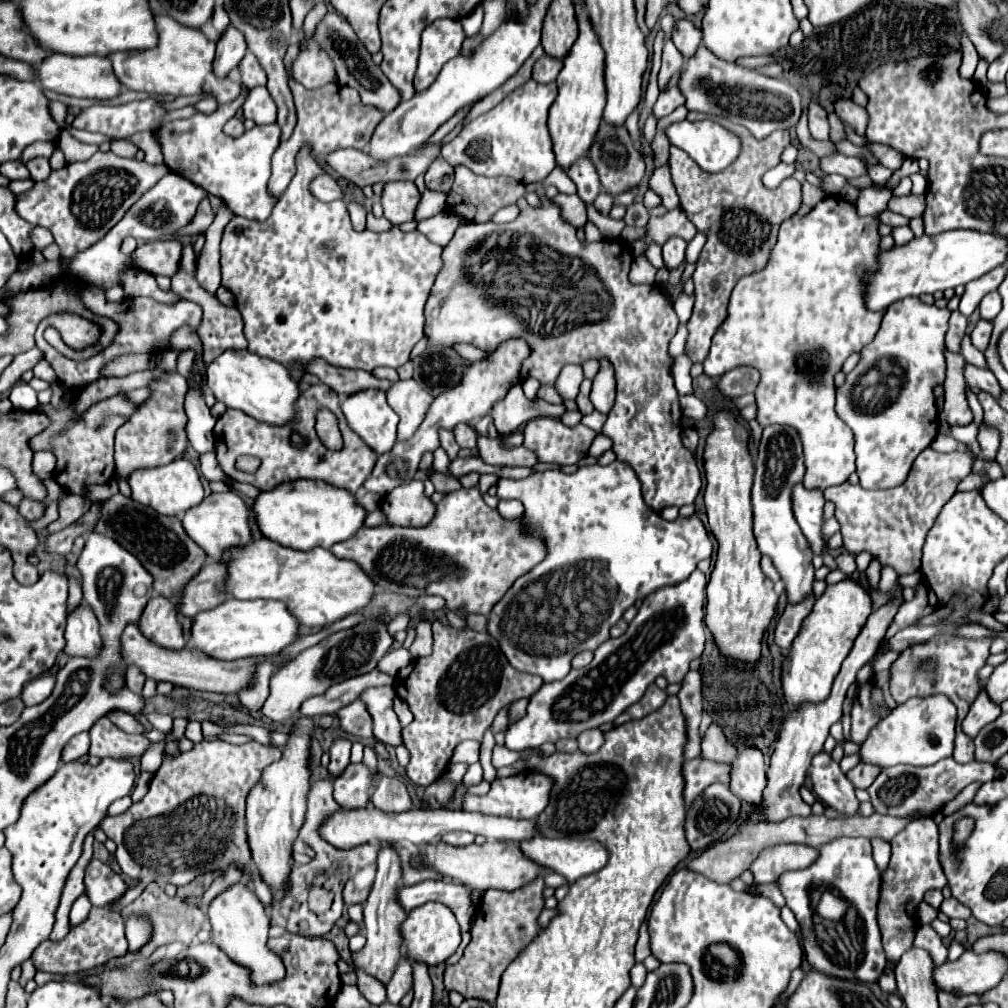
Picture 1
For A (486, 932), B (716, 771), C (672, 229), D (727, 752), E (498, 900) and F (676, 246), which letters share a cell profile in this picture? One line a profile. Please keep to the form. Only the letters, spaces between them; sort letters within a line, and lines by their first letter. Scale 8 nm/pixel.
A E
B
C
D
F

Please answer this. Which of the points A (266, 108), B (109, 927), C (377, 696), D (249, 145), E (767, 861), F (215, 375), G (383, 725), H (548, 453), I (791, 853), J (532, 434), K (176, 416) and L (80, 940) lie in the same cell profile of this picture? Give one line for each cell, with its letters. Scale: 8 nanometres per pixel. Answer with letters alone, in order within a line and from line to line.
A
B L
C G
D
E I
F
H J
K

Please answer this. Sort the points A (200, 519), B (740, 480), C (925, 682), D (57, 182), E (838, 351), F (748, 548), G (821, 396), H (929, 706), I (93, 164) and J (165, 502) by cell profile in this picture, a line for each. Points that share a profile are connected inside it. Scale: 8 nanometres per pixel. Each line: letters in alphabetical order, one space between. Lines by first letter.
A
B F
C
D I
E G
H
J

